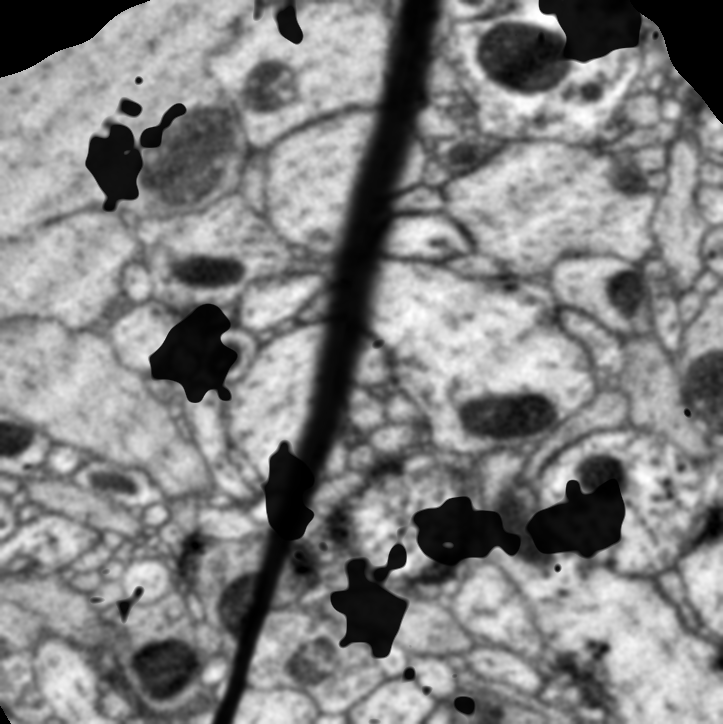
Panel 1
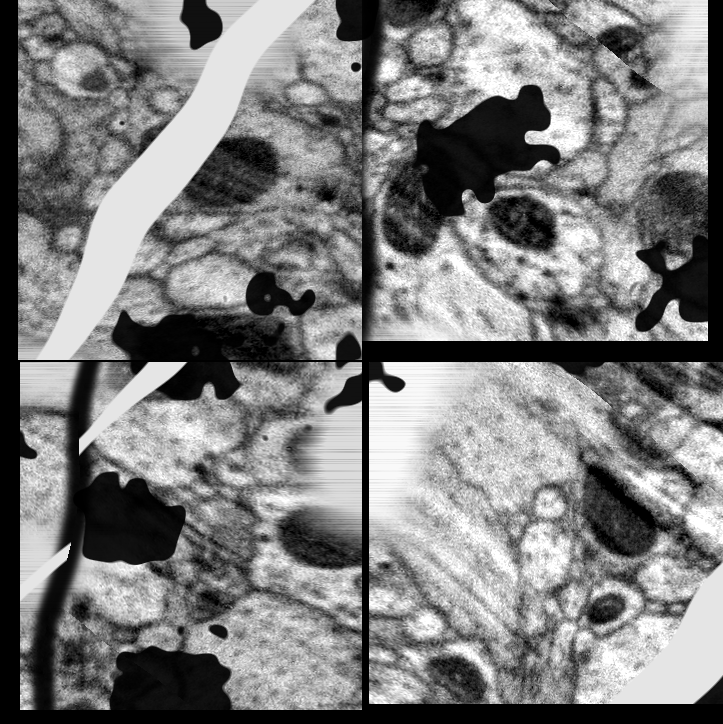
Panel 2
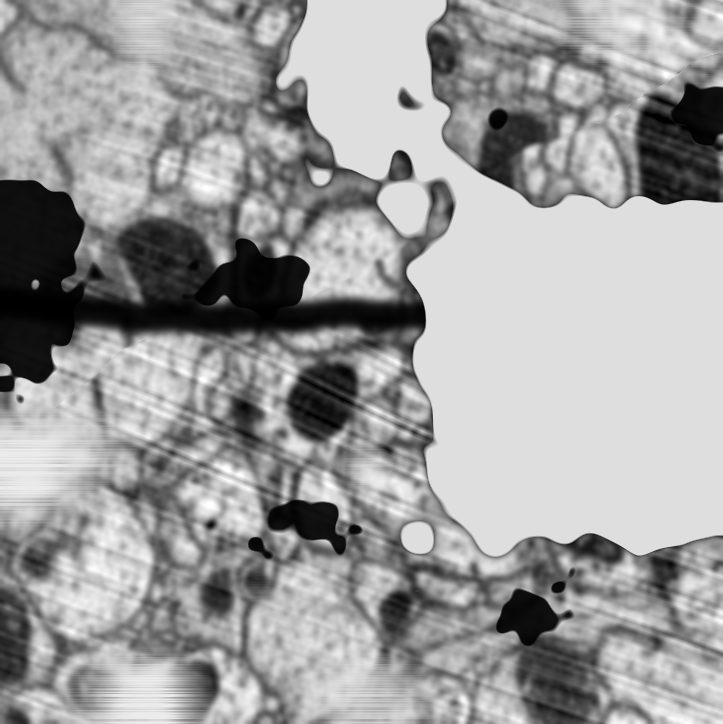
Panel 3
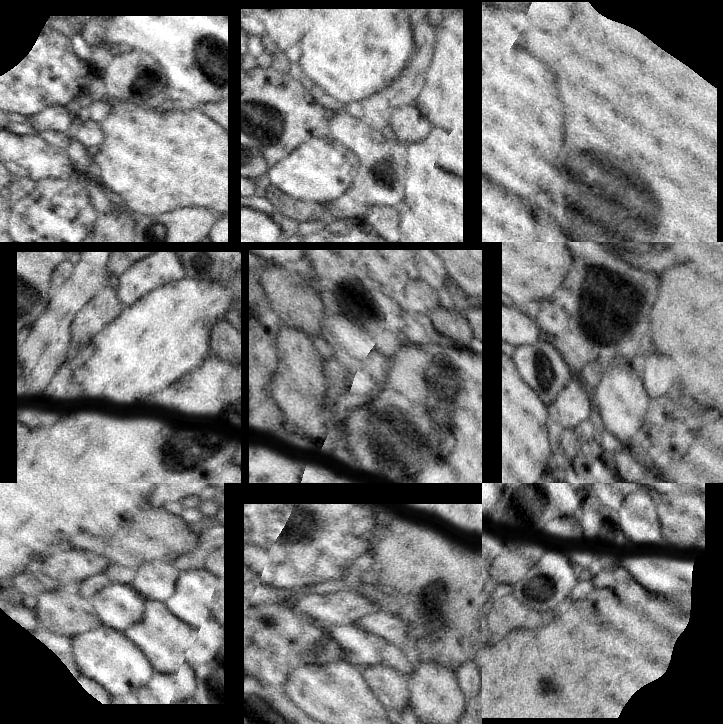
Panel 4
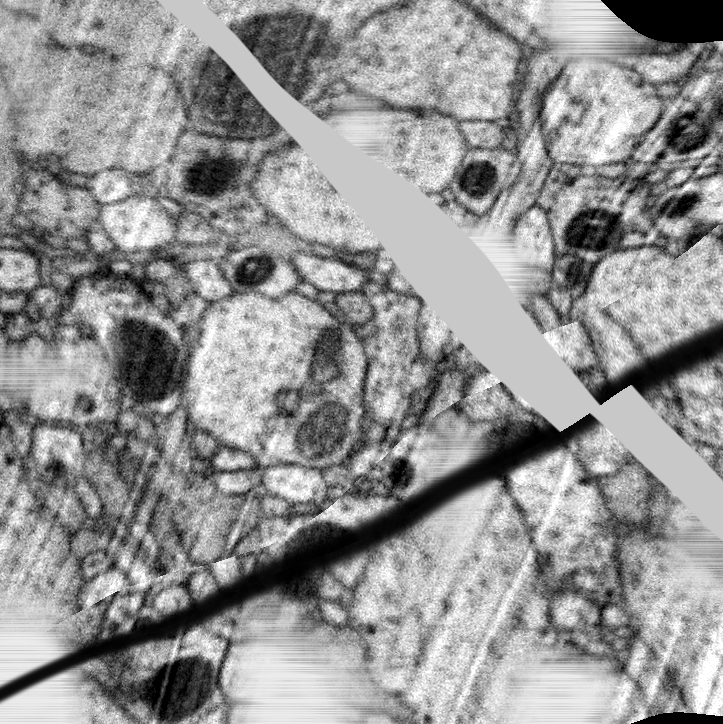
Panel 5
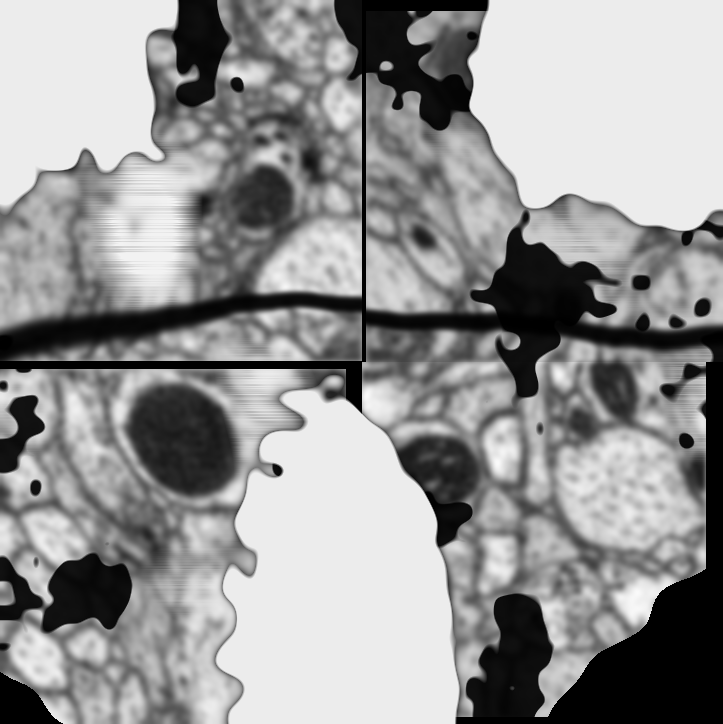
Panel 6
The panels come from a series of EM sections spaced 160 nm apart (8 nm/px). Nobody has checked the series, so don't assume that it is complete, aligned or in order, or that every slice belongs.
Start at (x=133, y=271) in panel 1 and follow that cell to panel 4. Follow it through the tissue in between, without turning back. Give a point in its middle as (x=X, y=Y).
(x=658, y=375)

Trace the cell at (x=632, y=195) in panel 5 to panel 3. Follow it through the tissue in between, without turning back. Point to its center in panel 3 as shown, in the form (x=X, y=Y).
(x=207, y=604)

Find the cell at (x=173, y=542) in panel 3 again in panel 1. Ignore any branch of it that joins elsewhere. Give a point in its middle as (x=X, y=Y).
(x=430, y=122)

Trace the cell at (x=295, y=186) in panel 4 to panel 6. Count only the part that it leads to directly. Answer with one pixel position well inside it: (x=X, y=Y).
(x=581, y=361)

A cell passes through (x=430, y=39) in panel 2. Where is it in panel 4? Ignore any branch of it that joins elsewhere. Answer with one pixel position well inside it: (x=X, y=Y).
(x=295, y=303)

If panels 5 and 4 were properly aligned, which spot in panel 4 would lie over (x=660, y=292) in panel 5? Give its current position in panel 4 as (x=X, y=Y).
(x=179, y=158)

